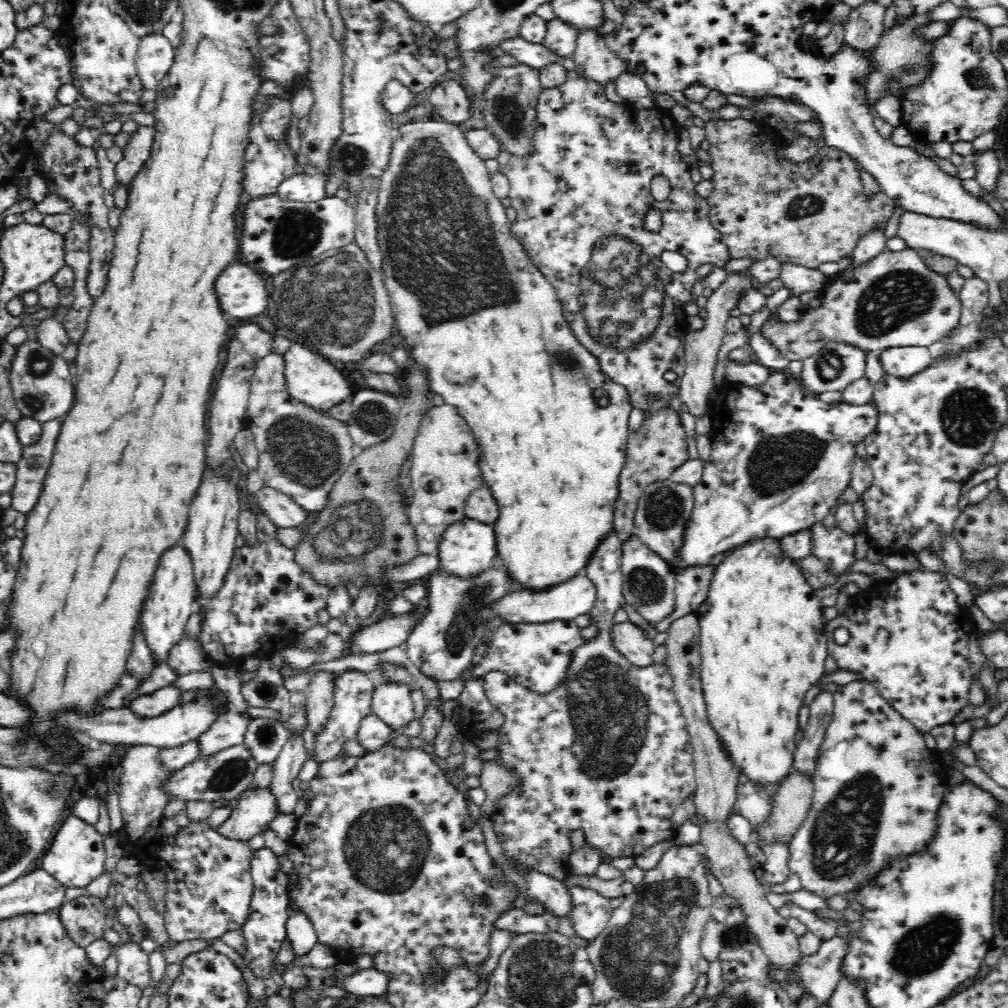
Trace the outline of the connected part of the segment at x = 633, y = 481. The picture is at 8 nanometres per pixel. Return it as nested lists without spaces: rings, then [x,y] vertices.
[[[671,406],[654,413],[643,421],[638,430],[632,431],[626,448],[625,466],[619,475],[619,494],[613,512],[613,529],[620,536],[622,543],[626,543],[633,534],[634,514],[644,490],[656,482],[669,479],[674,470],[689,458],[686,431],[679,415]]]

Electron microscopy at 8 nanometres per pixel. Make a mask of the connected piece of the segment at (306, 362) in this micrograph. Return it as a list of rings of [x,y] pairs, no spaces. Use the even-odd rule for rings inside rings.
[[[294,342],[290,349],[282,355],[282,358],[284,359],[287,391],[292,398],[304,402],[308,406],[314,406],[318,410],[328,411],[329,408],[344,402],[350,394],[353,394],[344,373],[314,350],[307,349],[306,346]]]

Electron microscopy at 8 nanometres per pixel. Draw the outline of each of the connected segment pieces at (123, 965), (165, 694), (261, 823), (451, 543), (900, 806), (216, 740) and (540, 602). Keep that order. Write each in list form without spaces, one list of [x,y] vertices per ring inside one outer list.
[[[125,943],[116,950],[117,977],[140,989],[150,983],[149,954],[138,943]]]
[[[174,685],[155,690],[151,694],[140,694],[130,704],[125,704],[134,715],[145,719],[152,718],[181,704],[181,693]]]
[[[268,789],[244,792],[230,816],[217,828],[218,833],[232,840],[247,841],[263,832],[276,814],[276,799]]]
[[[465,517],[452,524],[444,532],[442,540],[436,553],[439,558],[439,568],[447,570],[450,574],[480,574],[498,559],[498,543],[496,543],[494,526],[490,526],[490,523],[482,523]]]
[[[862,679],[838,686],[838,690],[833,693],[833,699],[832,720],[829,722],[824,743],[820,748],[816,772],[811,778],[813,784],[812,804],[810,804],[808,812],[804,814],[800,826],[796,828],[796,832],[788,843],[790,870],[800,878],[804,890],[820,896],[823,900],[831,900],[832,896],[856,892],[862,889],[864,885],[874,884],[878,880],[878,876],[884,870],[890,869],[890,864],[894,864],[894,862],[890,862],[890,858],[896,858],[896,860],[904,858],[906,860],[906,856],[912,857],[912,854],[922,852],[932,842],[932,838],[936,836],[938,812],[946,802],[947,790],[950,789],[952,784],[948,778],[955,778],[954,774],[942,774],[942,768],[940,768],[940,761],[942,760],[928,756],[930,750],[925,744],[924,733],[917,729],[907,718],[904,718],[893,706],[890,706],[888,701],[878,692],[878,689],[868,681]]]
[[[230,710],[222,713],[206,732],[196,738],[200,750],[196,759],[207,759],[226,748],[242,744],[249,723],[250,720],[240,713]]]
[[[581,573],[548,589],[522,589],[520,592],[511,593],[492,606],[497,606],[502,619],[508,623],[544,623],[552,620],[572,620],[581,614],[589,614],[595,606],[596,596],[593,582],[588,580],[586,574]]]

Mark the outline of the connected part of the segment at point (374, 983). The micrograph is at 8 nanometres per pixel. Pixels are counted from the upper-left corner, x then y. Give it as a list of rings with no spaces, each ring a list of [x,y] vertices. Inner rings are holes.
[[[371,967],[346,977],[338,986],[365,998],[386,996],[390,988],[390,975]]]

